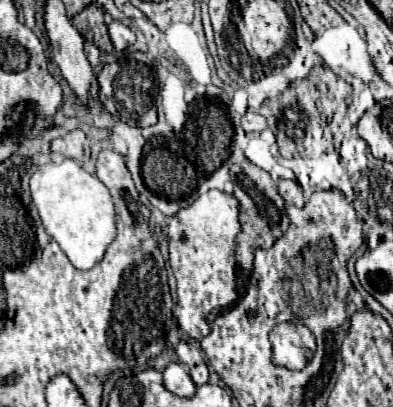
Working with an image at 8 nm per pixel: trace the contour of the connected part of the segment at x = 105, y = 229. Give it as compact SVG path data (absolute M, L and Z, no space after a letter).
M63 159L59 163L47 163L33 173L31 193L45 231L59 243L69 261L77 269L91 269L97 265L115 239L115 207L109 189L75 159Z

